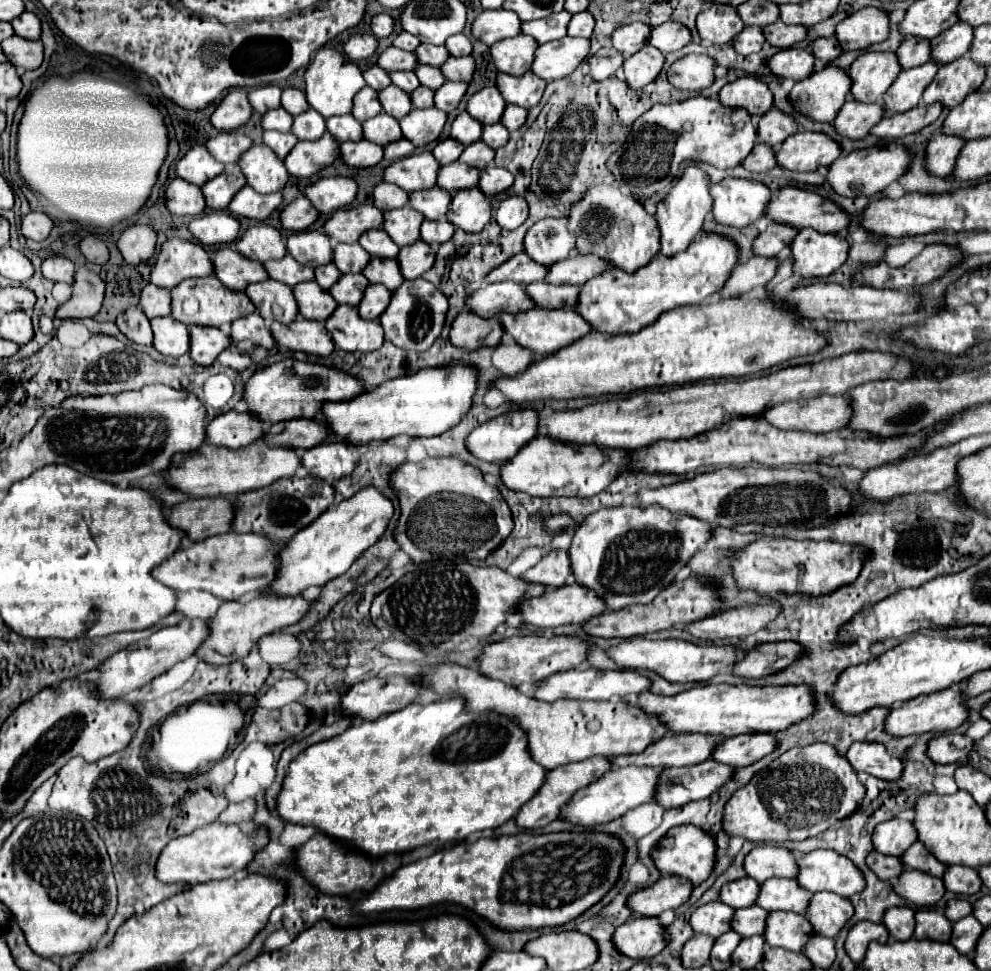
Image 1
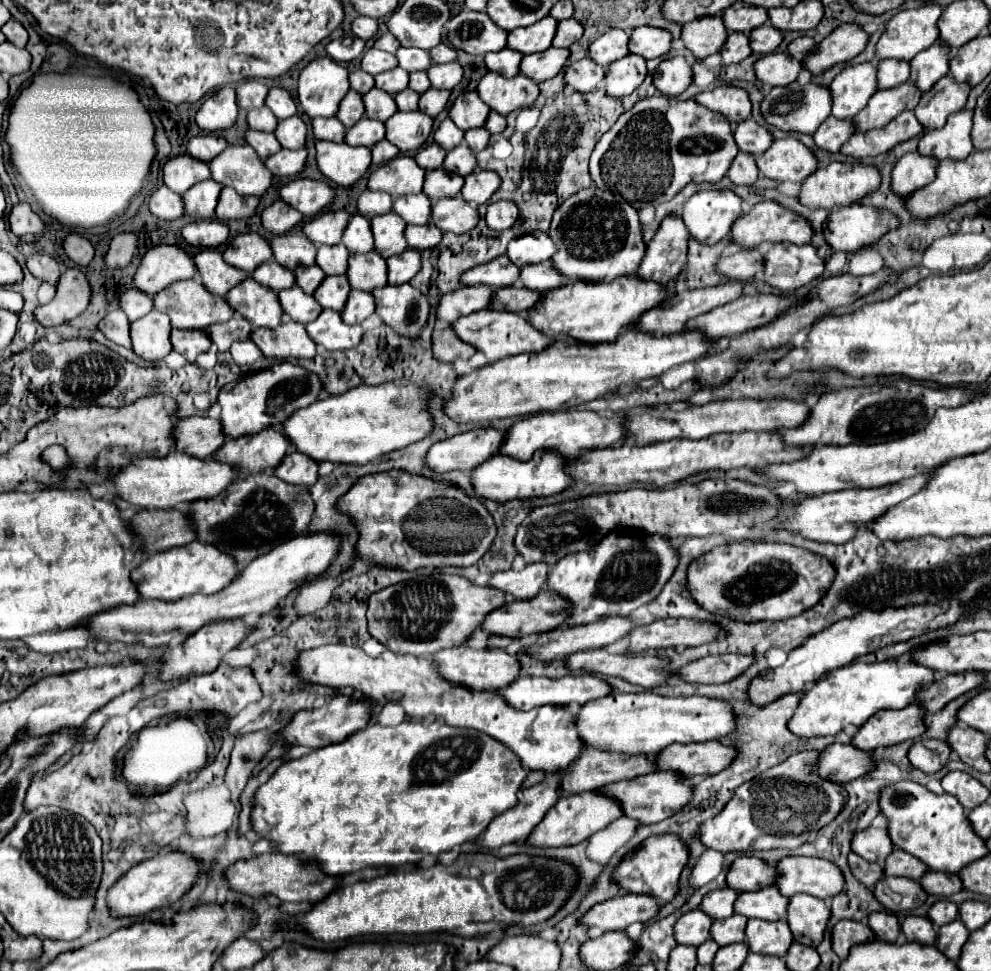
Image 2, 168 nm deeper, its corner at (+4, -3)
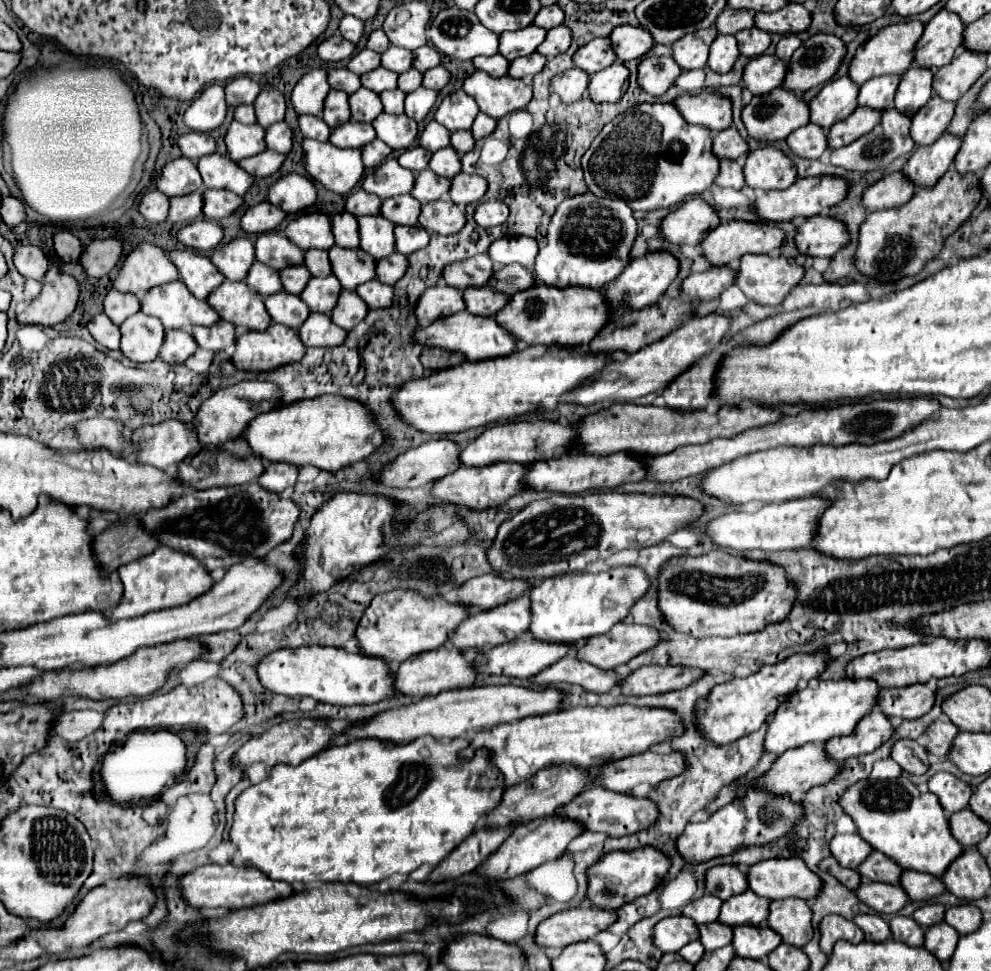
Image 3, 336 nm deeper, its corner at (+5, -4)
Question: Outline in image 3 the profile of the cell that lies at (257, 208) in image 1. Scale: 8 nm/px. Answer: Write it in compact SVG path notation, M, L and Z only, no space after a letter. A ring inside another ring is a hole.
M203 190L203 214L209 220L221 220L243 204L241 196L227 190Z

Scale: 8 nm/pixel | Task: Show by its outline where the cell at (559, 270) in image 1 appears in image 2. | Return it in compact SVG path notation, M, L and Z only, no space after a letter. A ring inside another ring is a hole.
M538 263L528 265L520 273L520 283L534 291L552 291L552 287L562 287L566 283L564 275L556 275L556 269L552 263Z

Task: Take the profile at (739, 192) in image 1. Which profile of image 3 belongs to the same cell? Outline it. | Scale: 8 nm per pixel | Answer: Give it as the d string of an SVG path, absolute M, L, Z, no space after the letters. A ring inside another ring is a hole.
M691 198L661 220L659 236L669 244L695 246L715 226L719 226L719 216L715 208L701 198Z

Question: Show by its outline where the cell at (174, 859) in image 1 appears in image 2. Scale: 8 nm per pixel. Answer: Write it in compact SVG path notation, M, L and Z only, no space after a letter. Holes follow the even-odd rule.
M168 851L164 855L154 855L136 867L132 867L116 885L108 891L108 907L116 917L124 915L142 915L152 909L160 909L162 905L176 903L186 891L194 887L200 877L200 861L182 851Z

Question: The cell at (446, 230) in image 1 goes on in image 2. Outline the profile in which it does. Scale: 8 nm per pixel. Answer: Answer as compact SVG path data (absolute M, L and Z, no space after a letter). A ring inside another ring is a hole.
M432 223L430 225L408 225L406 241L408 241L408 247L414 247L418 251L432 249L442 241L442 231L438 227L432 227Z

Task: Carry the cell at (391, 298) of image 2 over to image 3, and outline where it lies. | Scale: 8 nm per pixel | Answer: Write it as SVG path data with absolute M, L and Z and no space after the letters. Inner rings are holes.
M369 280L367 284L359 284L359 288L355 290L365 304L375 310L375 308L387 308L393 302L393 286L387 286L379 280Z

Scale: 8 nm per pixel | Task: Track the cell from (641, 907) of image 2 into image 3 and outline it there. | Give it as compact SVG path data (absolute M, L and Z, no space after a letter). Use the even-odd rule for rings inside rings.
M575 906L569 910L561 910L547 920L543 920L535 930L535 944L545 950L565 948L573 942L591 940L597 932L605 930L615 922L617 914L599 910L593 906Z

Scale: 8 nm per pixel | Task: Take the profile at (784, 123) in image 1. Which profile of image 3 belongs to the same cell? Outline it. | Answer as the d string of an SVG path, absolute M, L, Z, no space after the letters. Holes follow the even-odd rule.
M733 126L727 128L727 130L723 130L723 132L713 134L711 138L715 138L713 146L711 146L713 156L719 158L719 160L721 158L737 160L739 156L743 156L747 152L747 142L739 136L739 132Z

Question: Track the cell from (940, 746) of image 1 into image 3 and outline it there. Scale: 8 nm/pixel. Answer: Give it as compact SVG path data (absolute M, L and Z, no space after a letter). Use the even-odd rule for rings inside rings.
M897 740L891 746L891 758L907 772L907 774L925 774L929 768L927 750L913 740Z

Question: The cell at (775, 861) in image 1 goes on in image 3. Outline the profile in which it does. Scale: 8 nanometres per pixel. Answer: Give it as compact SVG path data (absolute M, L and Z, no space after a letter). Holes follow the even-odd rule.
M713 866L705 874L705 888L709 894L727 900L747 890L747 876L737 866Z

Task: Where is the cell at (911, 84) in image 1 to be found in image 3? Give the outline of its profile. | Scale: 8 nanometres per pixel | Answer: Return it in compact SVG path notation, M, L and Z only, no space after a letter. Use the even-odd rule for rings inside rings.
M865 106L855 108L855 112L847 120L841 120L839 124L829 128L829 132L827 132L827 150L831 152L835 148L847 146L853 140L857 140L859 136L871 132L873 126L879 122L879 118L881 118L879 110L865 108Z

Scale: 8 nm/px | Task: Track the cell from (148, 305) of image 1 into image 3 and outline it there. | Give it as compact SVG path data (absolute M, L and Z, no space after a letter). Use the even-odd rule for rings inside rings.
M109 290L105 300L103 300L103 312L119 326L123 324L129 316L141 310L139 298L131 294L123 294L119 290Z

